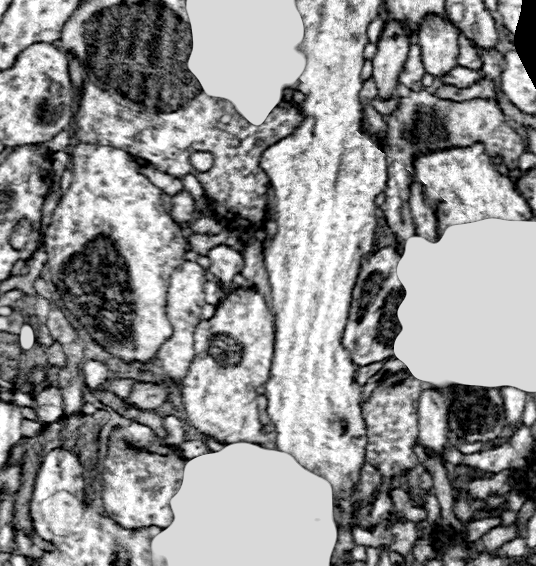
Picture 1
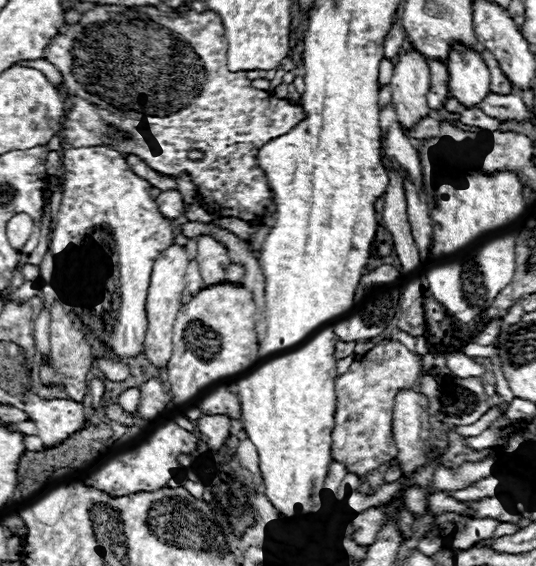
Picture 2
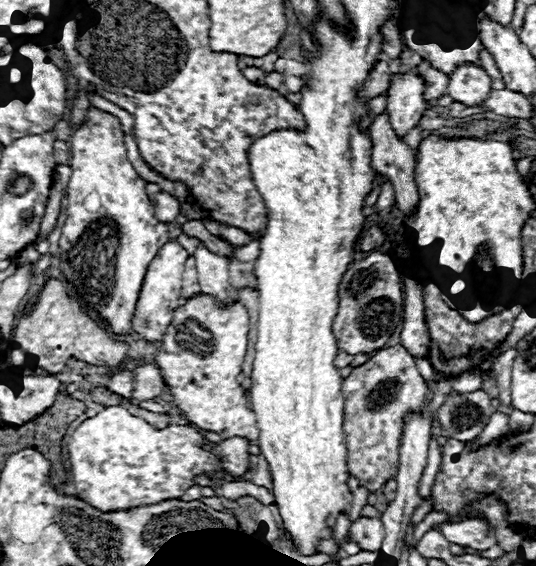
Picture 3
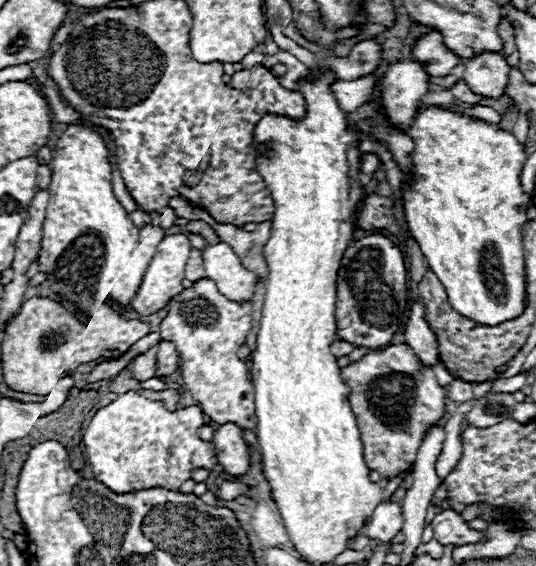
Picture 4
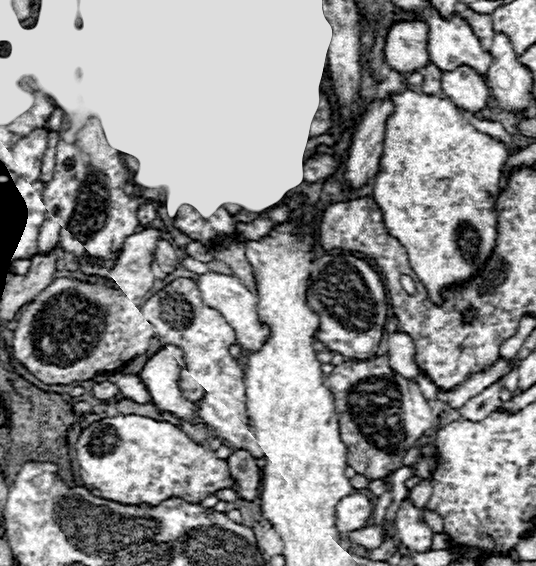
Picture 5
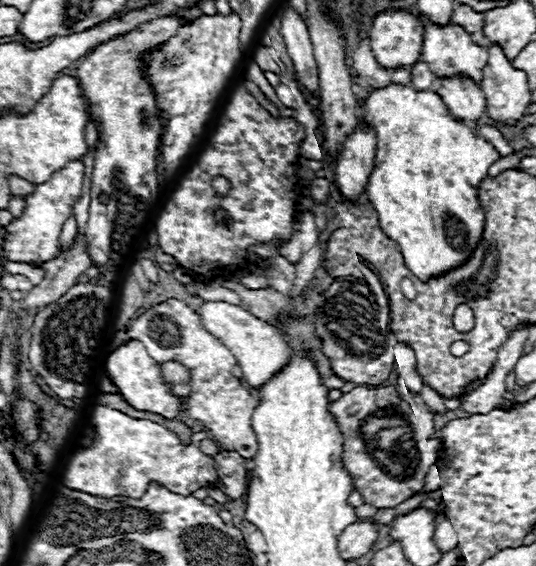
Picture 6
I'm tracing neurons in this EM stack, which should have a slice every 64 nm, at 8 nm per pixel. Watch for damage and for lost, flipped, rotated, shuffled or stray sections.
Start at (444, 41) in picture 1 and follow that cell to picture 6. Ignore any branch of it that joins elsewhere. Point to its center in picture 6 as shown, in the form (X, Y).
(465, 99)

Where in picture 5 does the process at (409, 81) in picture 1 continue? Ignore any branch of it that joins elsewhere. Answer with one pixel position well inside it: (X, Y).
(405, 49)

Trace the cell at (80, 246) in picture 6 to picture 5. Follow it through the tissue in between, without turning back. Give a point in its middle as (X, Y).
(22, 289)

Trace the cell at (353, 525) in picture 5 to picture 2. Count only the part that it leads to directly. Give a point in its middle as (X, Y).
(370, 521)

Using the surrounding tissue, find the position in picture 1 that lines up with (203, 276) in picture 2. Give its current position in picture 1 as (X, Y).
(220, 288)

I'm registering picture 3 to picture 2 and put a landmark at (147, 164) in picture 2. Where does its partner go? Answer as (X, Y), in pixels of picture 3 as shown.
(143, 152)

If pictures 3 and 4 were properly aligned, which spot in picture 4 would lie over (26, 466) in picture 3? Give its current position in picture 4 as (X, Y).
(51, 455)

